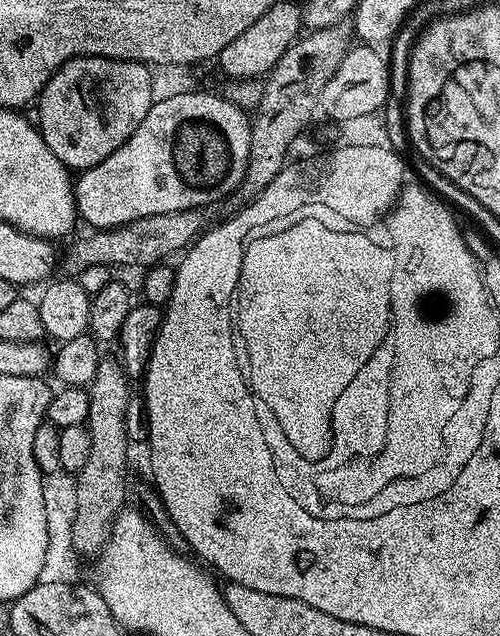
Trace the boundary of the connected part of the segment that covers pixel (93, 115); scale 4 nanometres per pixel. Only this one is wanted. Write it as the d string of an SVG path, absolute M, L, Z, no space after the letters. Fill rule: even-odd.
M82 55L61 65L61 69L49 77L37 100L39 134L69 169L86 169L105 161L105 157L127 142L137 125L145 121L143 111L131 111L131 95L135 95L135 87L139 87L139 91L147 87L152 68L145 63L115 59L115 75L119 75L119 95L115 95L115 83L107 83L107 75L99 75L97 58Z

